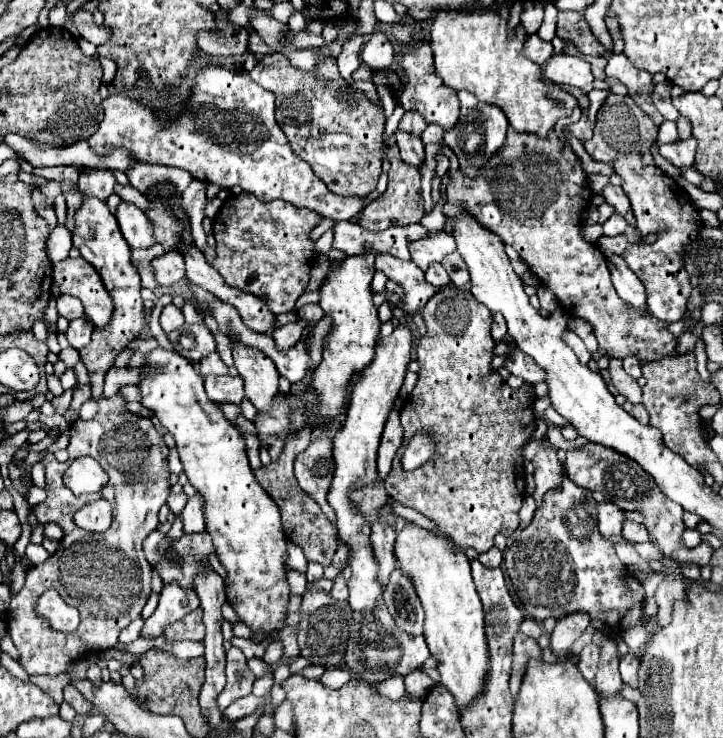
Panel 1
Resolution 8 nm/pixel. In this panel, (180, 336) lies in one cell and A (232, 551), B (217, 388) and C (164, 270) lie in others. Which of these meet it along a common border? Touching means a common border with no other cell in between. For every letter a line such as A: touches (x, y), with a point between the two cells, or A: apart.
A: touches (186, 358)
B: apart
C: apart

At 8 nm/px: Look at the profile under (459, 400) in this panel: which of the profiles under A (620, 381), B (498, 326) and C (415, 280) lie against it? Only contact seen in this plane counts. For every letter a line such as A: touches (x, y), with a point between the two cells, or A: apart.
A: apart
B: touches (490, 329)
C: touches (427, 300)

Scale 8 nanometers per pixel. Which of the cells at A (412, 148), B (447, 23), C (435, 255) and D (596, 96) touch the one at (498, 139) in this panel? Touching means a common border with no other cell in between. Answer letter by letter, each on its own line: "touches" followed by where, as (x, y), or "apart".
A: apart
B: touches (487, 103)
C: apart
D: apart

